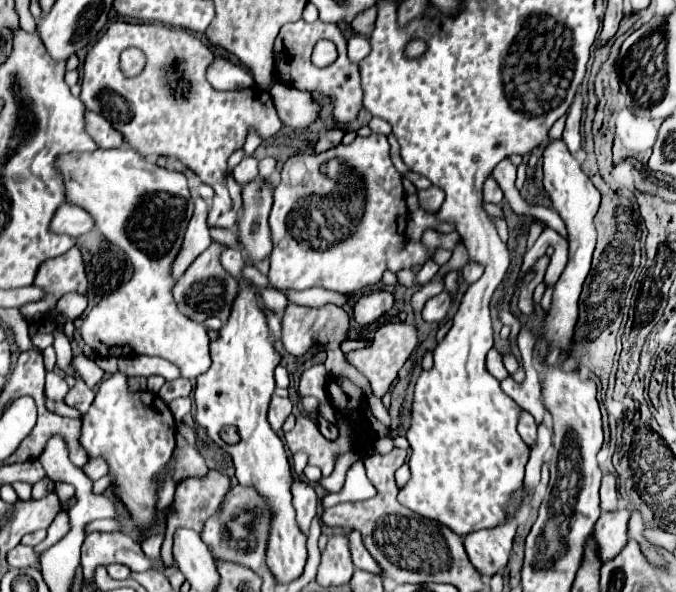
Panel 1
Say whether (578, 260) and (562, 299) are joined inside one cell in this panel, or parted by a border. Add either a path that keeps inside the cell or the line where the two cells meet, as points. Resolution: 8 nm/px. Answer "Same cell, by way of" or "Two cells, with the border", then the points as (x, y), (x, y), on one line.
Same cell, by way of (574, 281)

